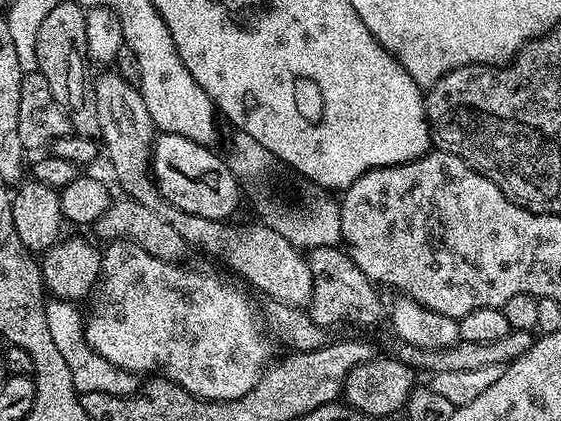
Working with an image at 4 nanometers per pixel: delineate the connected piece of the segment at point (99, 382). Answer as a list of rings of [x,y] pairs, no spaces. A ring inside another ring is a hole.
[[[57,298],[45,303],[46,326],[49,327],[50,338],[61,351],[70,372],[73,375],[75,388],[78,392],[114,394],[116,397],[132,396],[139,391],[140,382],[133,373],[122,371],[98,353],[84,340],[84,321],[80,309],[73,301]]]

